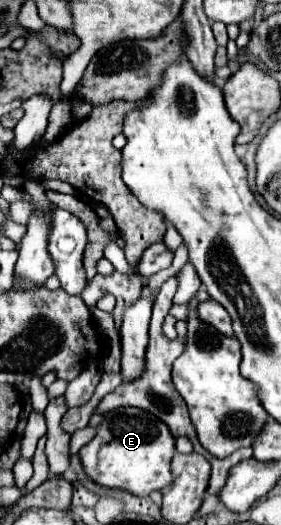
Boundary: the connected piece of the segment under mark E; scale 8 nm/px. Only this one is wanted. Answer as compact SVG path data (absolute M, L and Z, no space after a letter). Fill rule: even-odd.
M115 408L103 416L93 440L79 450L79 460L91 482L105 488L125 490L133 496L149 496L153 490L163 490L167 484L173 482L169 468L173 454L175 454L175 438L159 418L139 408Z

